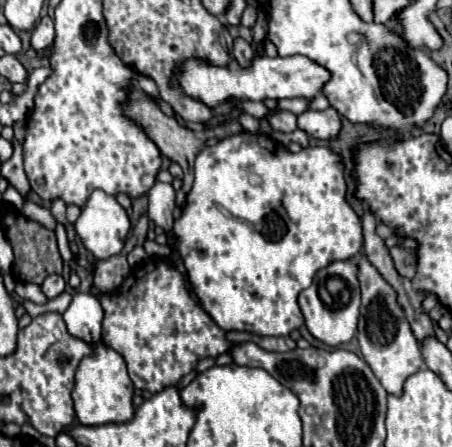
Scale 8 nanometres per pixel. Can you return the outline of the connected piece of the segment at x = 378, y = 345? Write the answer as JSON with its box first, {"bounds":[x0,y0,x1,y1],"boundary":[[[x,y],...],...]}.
{"bounds":[356,253,424,395],"boundary":[[[364,253],[356,261],[356,267],[358,267],[360,289],[362,289],[358,343],[362,349],[364,361],[372,367],[374,375],[380,379],[382,387],[388,393],[400,395],[404,379],[408,375],[412,375],[412,371],[418,371],[424,365],[424,361],[420,359],[418,341],[410,329],[410,323],[404,315],[404,309],[398,303],[396,289],[378,273],[378,269],[368,261],[368,257]]]}

